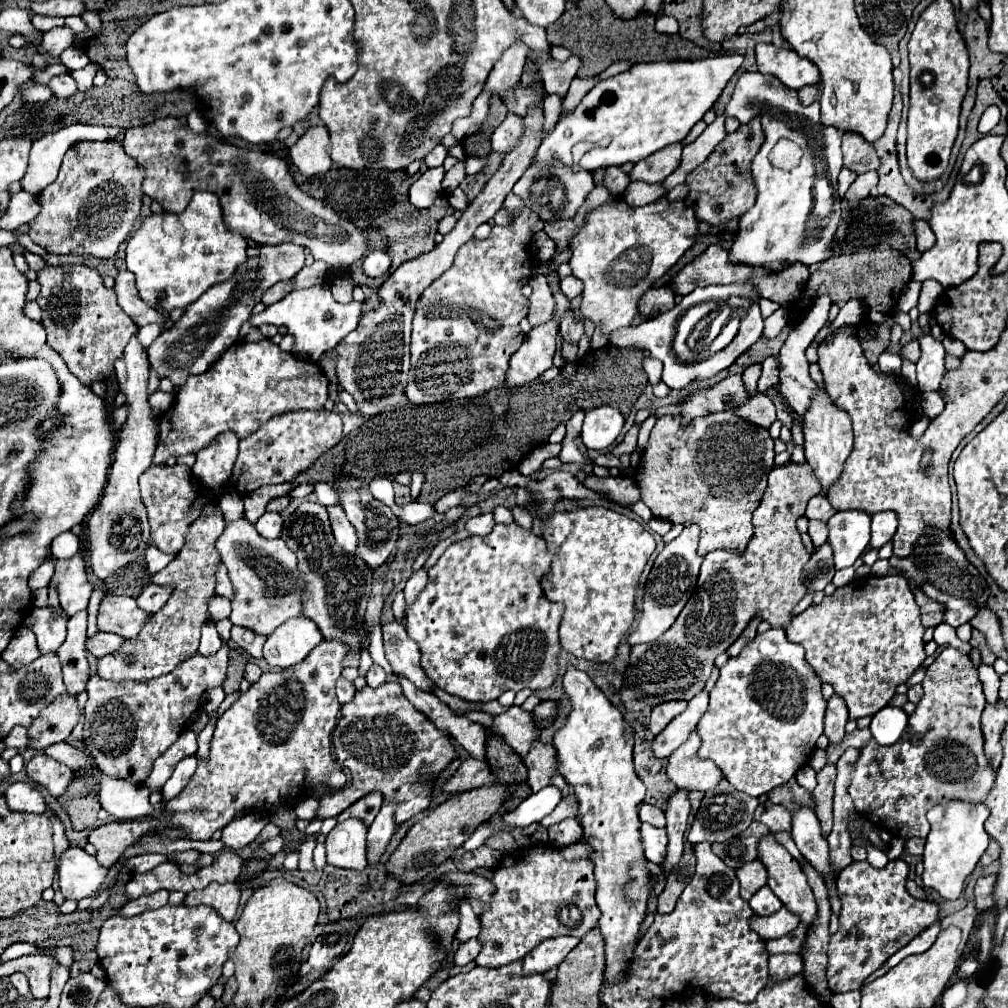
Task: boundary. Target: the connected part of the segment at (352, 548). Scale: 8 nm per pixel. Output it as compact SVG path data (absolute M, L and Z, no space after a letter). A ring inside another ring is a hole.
M335 504L335 506L327 506L327 512L329 512L329 522L331 522L333 536L335 536L337 544L343 550L347 550L349 554L355 554L359 540L357 540L355 528L347 522L347 516L343 514L343 508L339 504Z

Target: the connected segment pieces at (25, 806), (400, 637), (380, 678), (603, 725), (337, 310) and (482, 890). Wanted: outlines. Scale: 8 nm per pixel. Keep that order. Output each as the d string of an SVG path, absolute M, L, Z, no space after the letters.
M15 782L5 790L5 802L7 808L13 812L31 812L31 814L41 814L47 808L47 802L43 794L37 790L33 784L25 782Z
M391 622L383 626L383 642L385 642L385 656L397 676L405 676L409 682L419 686L421 690L433 692L433 682L427 678L425 670L421 668L421 652L415 640L407 636L407 630L399 622Z
M373 664L373 668L369 670L369 674L367 674L367 684L371 686L371 688L379 688L385 680L387 680L387 674L383 672L383 668L381 666L377 666L377 664Z
M567 666L563 674L563 692L571 700L571 712L553 736L553 746L557 750L557 770L565 776L567 784L575 788L575 796L579 800L579 816L583 826L585 842L597 852L593 856L595 862L595 880L597 880L597 906L601 910L599 928L605 938L605 980L613 982L623 976L627 962L633 958L633 948L639 938L639 926L647 916L647 878L649 870L645 868L645 856L639 836L641 820L637 816L637 808L645 796L645 784L633 770L633 730L623 720L621 712L607 700L607 696L591 682L591 678L577 670L575 666Z
M327 284L321 286L311 286L307 290L295 290L289 292L283 300L267 306L261 314L251 316L249 324L251 326L261 326L261 324L275 324L275 326L285 326L289 334L295 338L293 352L299 354L301 360L317 362L317 358L325 352L335 348L349 332L353 332L363 316L363 302L349 302L349 304L339 304L333 296Z
M453 870L453 872L445 872L443 874L447 880L451 880L451 884L467 884L471 890L467 892L467 898L471 900L471 906L475 910L475 914L479 916L483 910L487 910L487 902L491 902L493 898L493 892L495 892L495 886L491 880L487 878L481 878L477 874L465 874L465 872L459 872L459 870Z

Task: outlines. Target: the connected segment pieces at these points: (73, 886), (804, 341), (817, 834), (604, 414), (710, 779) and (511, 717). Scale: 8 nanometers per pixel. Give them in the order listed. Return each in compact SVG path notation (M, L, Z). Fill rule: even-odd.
M69 846L59 858L59 890L65 898L81 900L93 894L101 886L105 874L107 868L99 868L95 856L85 854L77 846Z
M819 296L815 300L815 304L811 306L811 310L807 312L807 316L791 330L789 338L785 340L781 352L779 352L779 370L781 370L781 376L779 376L779 384L781 384L781 394L787 398L787 402L791 404L791 408L803 416L807 412L807 408L811 406L813 402L813 396L819 392L819 386L809 378L809 364L805 360L805 348L813 342L813 338L817 336L817 332L827 324L827 314L829 314L829 308L831 308L831 300L829 296Z
M801 806L795 814L791 814L791 836L793 836L799 852L823 876L833 876L833 870L829 868L827 840L823 838L819 820L809 806Z
M599 406L595 410L585 412L581 438L587 448L605 450L609 448L623 428L623 416L619 410L611 406Z
M693 732L689 740L669 756L667 776L677 788L707 792L723 780L723 772L711 760L697 758L699 746L701 738Z
M509 706L509 710L493 716L493 724L487 728L489 734L499 734L519 756L529 752L531 742L539 736L539 730L533 726L531 712L521 706Z

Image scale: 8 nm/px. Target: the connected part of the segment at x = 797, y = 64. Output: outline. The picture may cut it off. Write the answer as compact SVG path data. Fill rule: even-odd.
M757 44L755 46L757 66L761 74L769 74L779 78L787 88L799 90L803 86L821 84L819 70L807 58L797 56L789 48L775 48L773 44Z

